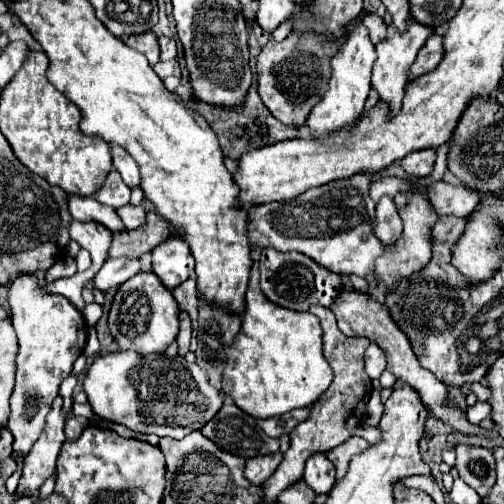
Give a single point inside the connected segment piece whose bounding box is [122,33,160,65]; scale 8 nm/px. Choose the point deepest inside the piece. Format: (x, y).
(146, 43)

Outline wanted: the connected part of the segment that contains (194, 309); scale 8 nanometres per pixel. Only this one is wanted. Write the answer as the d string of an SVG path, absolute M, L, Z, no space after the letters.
M190 277L182 285L178 285L172 291L172 295L176 297L180 309L188 311L190 317L192 317L192 321L196 321L198 319L198 293L196 293L196 281L194 281L194 277Z

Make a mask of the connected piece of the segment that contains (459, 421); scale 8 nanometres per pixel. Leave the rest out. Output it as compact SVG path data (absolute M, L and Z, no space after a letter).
M344 287L342 295L338 297L338 303L334 305L334 315L338 319L338 329L346 335L346 337L356 337L356 335L364 335L368 337L370 341L374 341L384 353L386 353L386 359L388 359L388 371L394 373L400 381L404 381L406 385L410 385L422 399L424 407L428 409L430 415L434 415L436 419L440 419L444 425L450 425L454 431L460 431L462 435L466 437L472 437L472 435L480 435L480 437L486 437L486 439L496 439L498 437L498 431L496 429L484 429L480 425L474 425L468 421L466 413L460 409L460 405L456 405L450 397L450 389L446 387L446 383L440 383L436 379L436 375L432 371L426 371L412 347L410 347L410 341L408 337L394 325L388 309L384 303L378 303L372 295L366 295L366 293L360 293L360 291L354 291L354 289L348 289Z

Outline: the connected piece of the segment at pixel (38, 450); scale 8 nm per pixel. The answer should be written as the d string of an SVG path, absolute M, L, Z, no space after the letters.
M58 395L54 399L50 415L46 417L46 427L44 427L42 435L38 437L30 455L24 461L22 477L20 477L20 483L16 489L16 493L20 497L32 497L44 485L44 481L56 471L56 457L60 453L62 443L66 441L64 419L60 413L62 406L63 398Z

